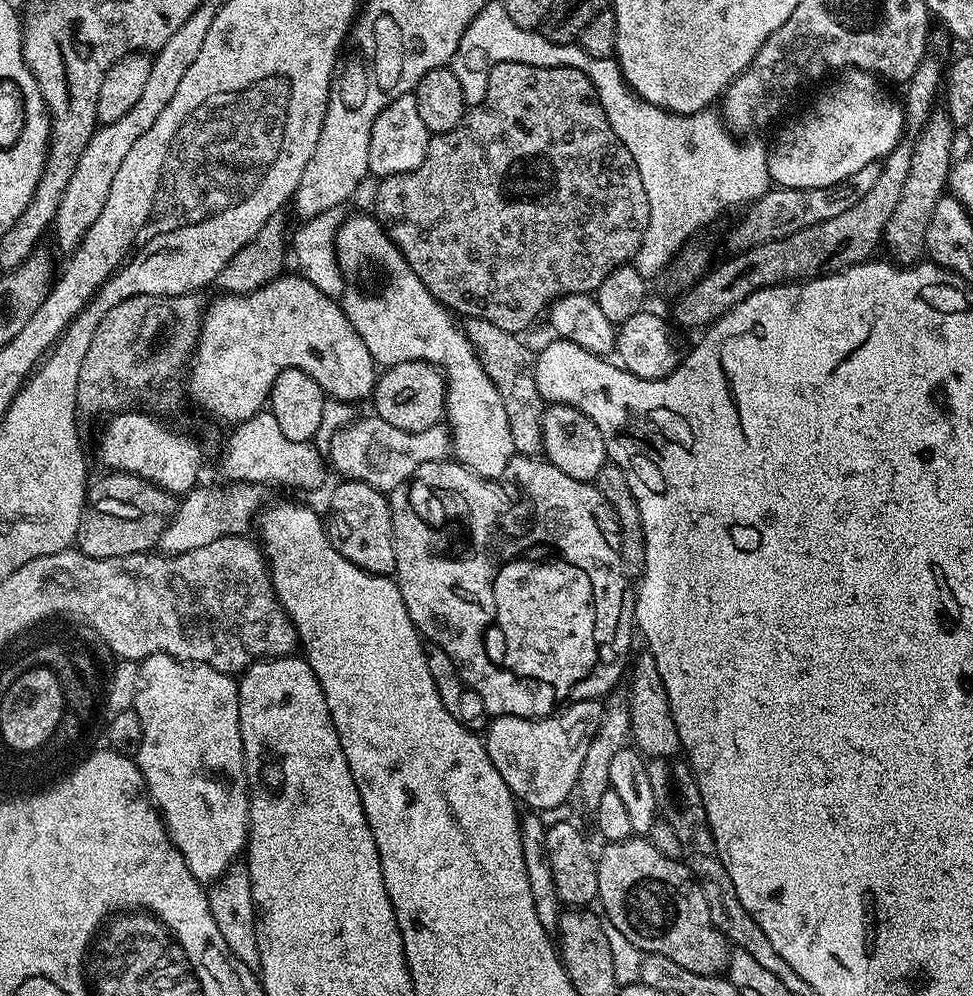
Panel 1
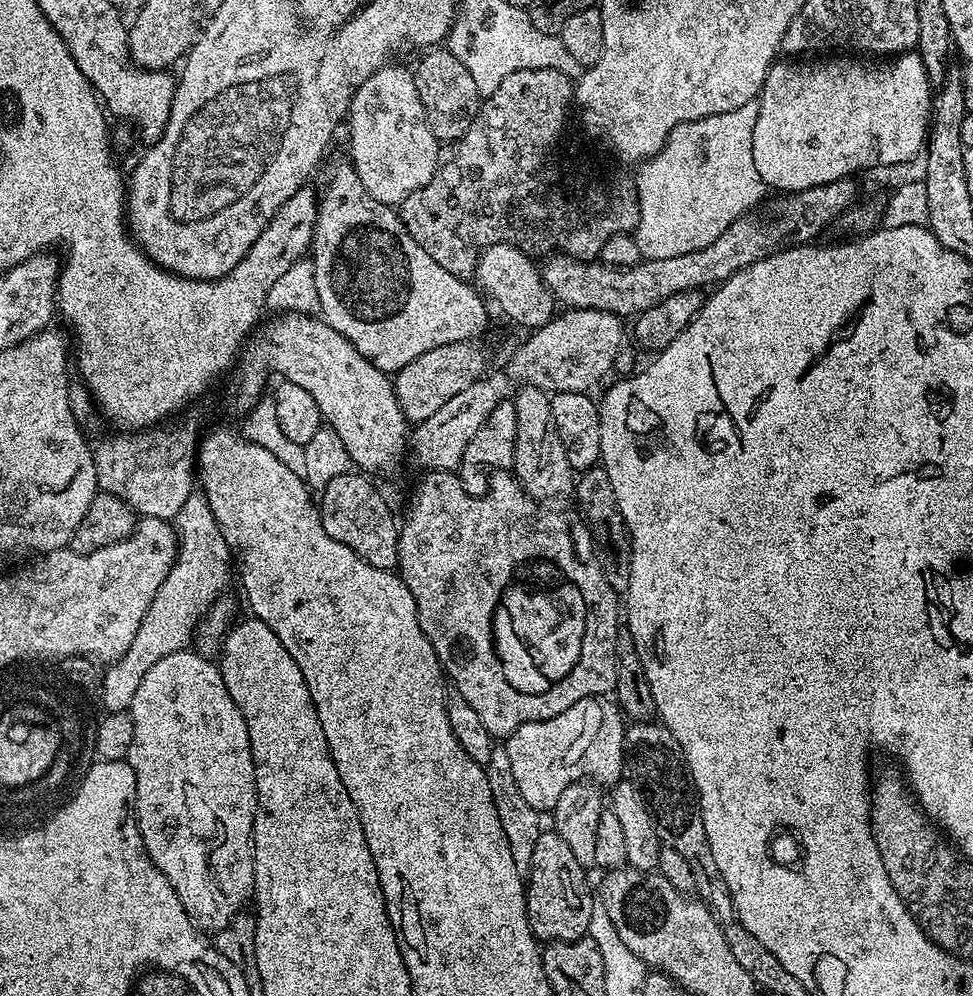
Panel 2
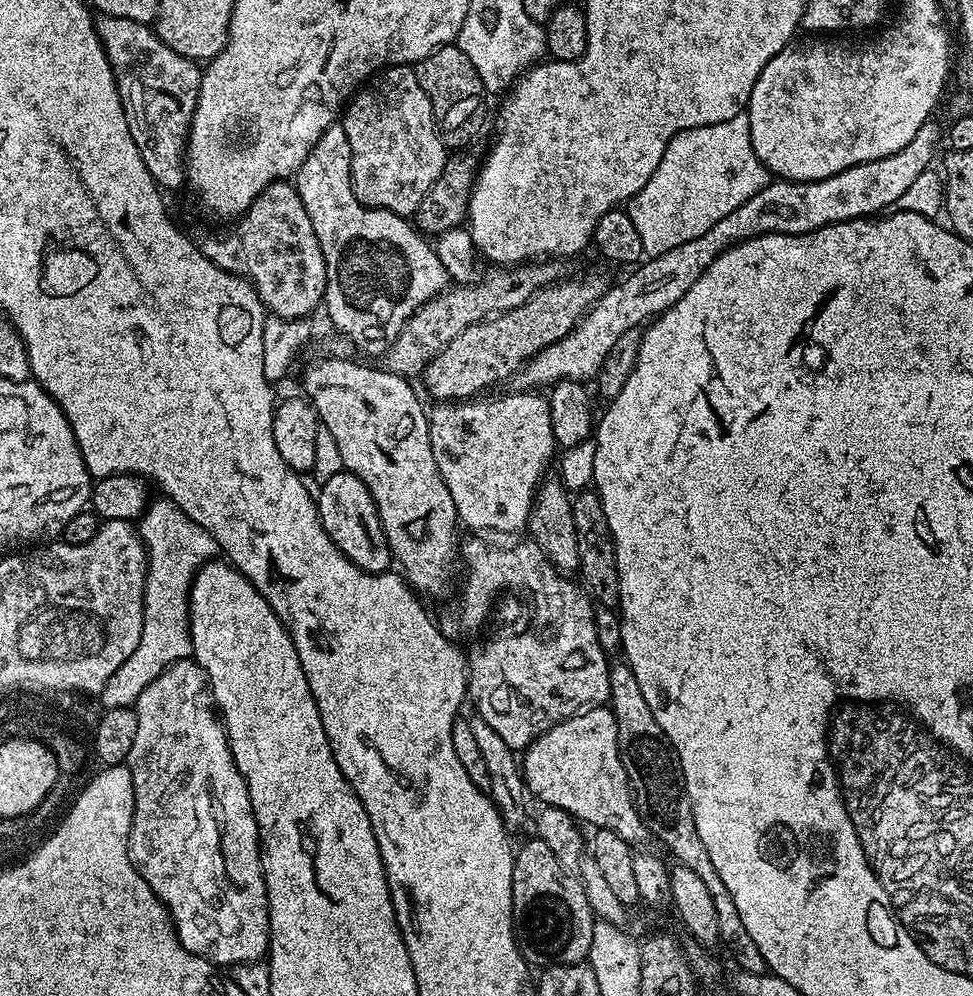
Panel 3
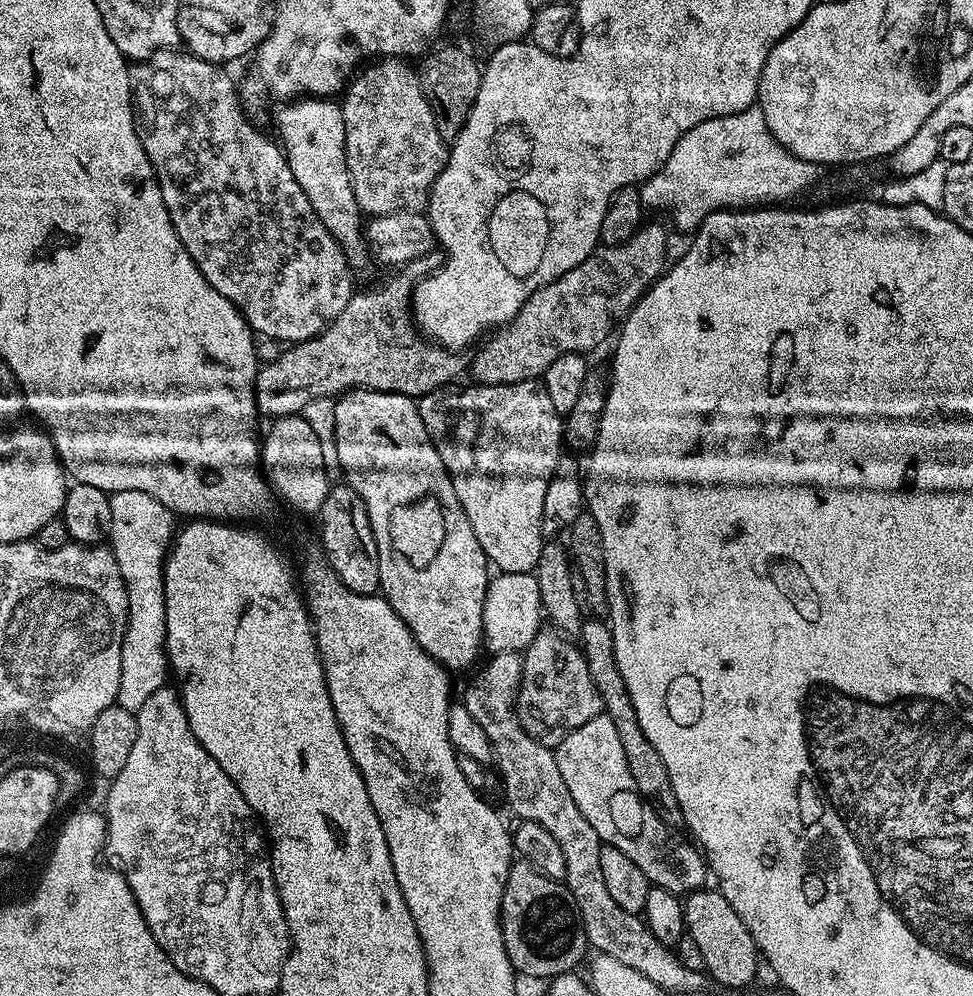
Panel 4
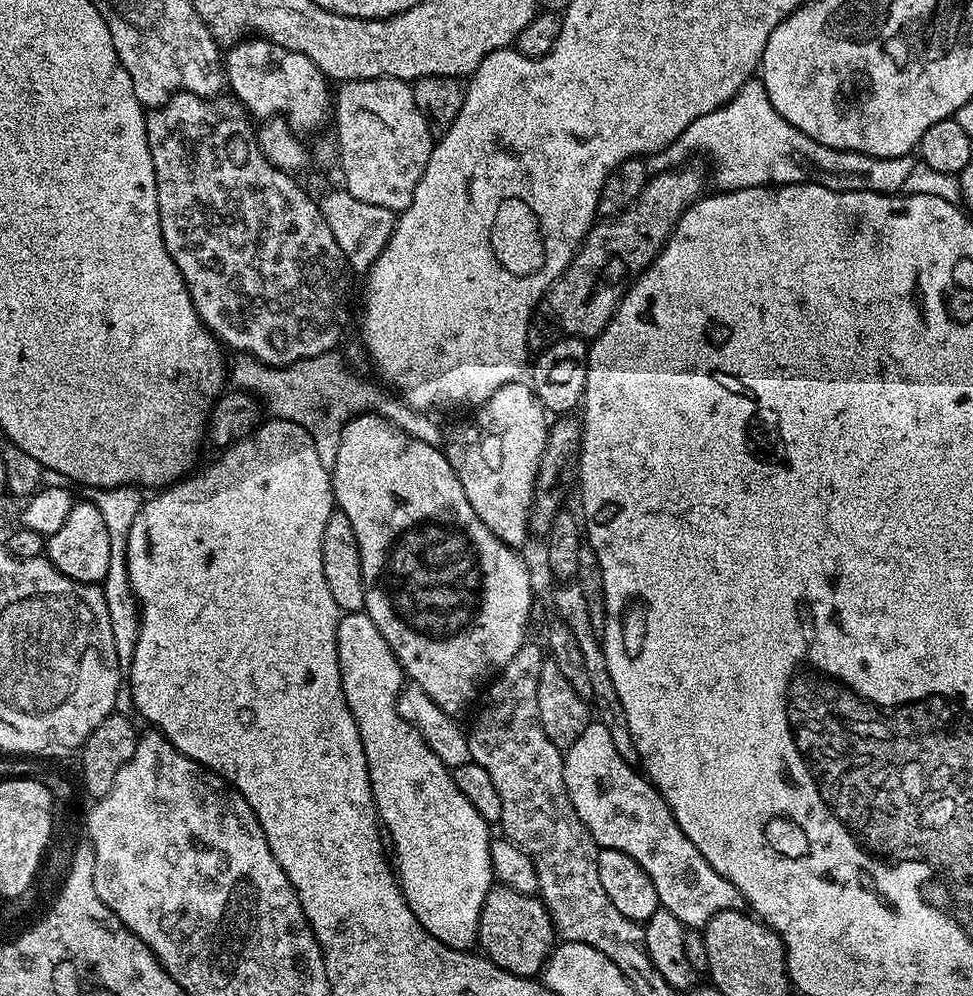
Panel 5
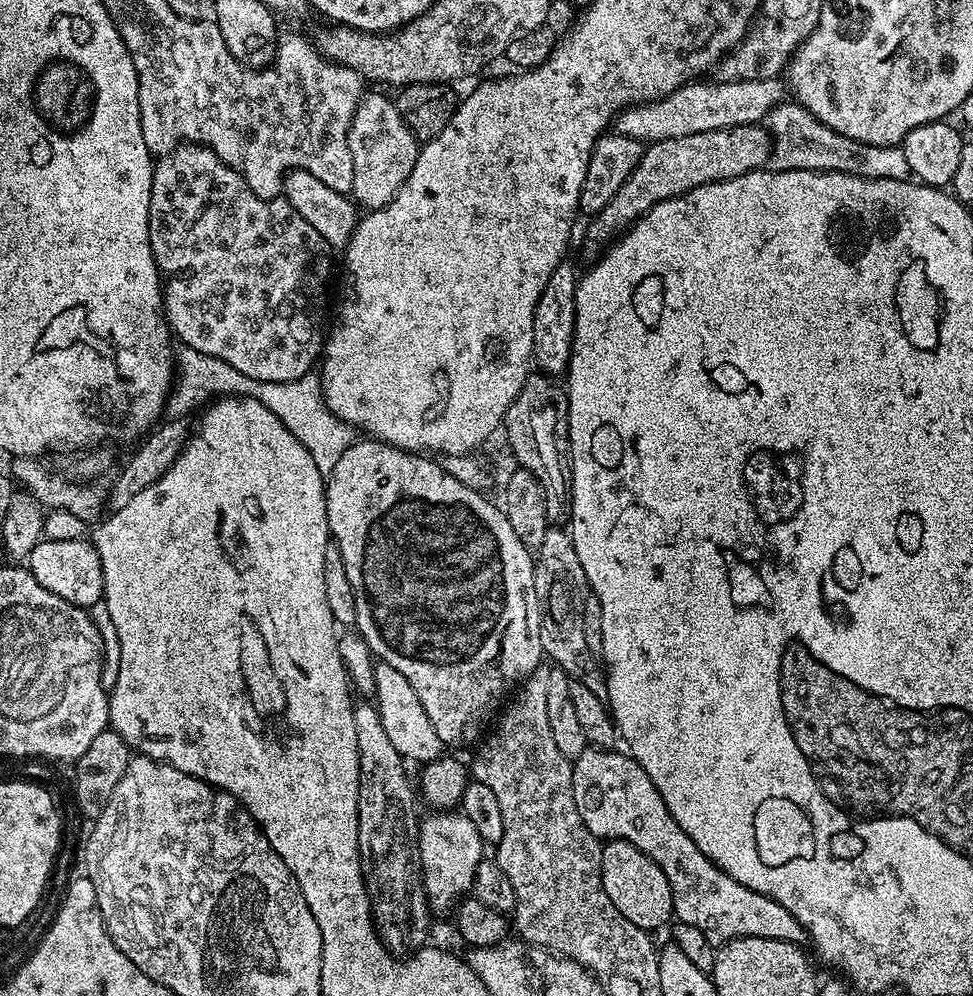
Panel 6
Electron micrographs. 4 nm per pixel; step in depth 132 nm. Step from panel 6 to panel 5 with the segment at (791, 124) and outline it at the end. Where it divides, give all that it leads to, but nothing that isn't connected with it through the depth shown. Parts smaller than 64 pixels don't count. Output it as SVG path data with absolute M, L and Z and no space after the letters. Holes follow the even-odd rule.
M759 78L747 80L742 86L742 90L738 90L738 94L734 94L734 98L728 104L723 104L718 110L714 110L710 114L706 114L702 118L698 118L694 122L690 122L690 126L686 126L686 130L682 130L682 134L678 134L678 138L674 138L674 142L670 142L670 146L666 146L660 152L647 157L646 163L649 173L666 172L669 168L681 167L691 158L695 152L701 152L702 155L708 156L708 160L712 163L712 176L710 172L710 180L717 185L715 186L722 192L733 192L734 190L742 190L743 188L766 188L769 186L779 186L782 184L817 184L818 186L826 186L830 190L838 190L839 192L877 192L878 194L886 194L887 196L902 192L903 183L910 173L914 163L911 155L891 156L890 158L882 158L881 156L871 156L870 154L862 154L861 152L851 152L850 150L838 150L830 146L822 146L818 142L814 142L814 138L806 138L806 134L802 134L802 130L794 130L794 126L790 126L790 122L786 122L786 118L782 118L782 114L778 114L778 110L774 110L774 106L770 106L770 98L766 94L766 86Z

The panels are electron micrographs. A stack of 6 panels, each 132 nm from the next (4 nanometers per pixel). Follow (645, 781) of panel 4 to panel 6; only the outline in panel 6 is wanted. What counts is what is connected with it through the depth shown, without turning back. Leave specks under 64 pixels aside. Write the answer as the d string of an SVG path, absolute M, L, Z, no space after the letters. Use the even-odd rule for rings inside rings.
M549 527L546 539L534 554L532 585L537 608L540 609L540 647L552 655L551 663L571 679L580 680L594 694L608 695L608 682L601 661L586 646L584 599L590 594L586 570L574 554L572 537L563 527Z

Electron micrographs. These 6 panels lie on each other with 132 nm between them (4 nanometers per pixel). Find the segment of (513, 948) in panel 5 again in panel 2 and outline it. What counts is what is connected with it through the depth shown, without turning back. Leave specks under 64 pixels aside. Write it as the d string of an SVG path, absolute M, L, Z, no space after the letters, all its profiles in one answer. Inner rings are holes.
M554 830L541 831L538 842L534 842L534 854L530 862L530 870L526 874L526 891L524 897L528 903L528 921L532 924L532 932L537 941L551 942L553 940L581 940L588 935L590 926L591 902L594 888L588 885L589 873L574 858L570 846Z

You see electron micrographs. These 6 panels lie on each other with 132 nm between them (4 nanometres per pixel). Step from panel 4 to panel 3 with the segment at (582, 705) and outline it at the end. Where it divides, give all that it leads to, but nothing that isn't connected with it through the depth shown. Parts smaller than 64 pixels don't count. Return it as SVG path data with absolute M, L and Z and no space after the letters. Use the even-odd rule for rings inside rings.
M531 542L516 544L512 549L476 544L468 556L468 581L464 584L464 601L460 604L460 616L466 627L476 628L487 618L492 596L498 595L503 588L508 588L509 594L520 600L520 608L524 611L513 622L512 628L498 633L493 640L485 642L484 648L470 656L468 677L467 695L470 704L472 700L476 707L475 715L484 720L486 726L491 726L501 736L502 742L513 750L527 748L546 730L589 706L608 704L610 656L599 645L593 601L589 593L573 580L557 572L544 558L542 550Z

